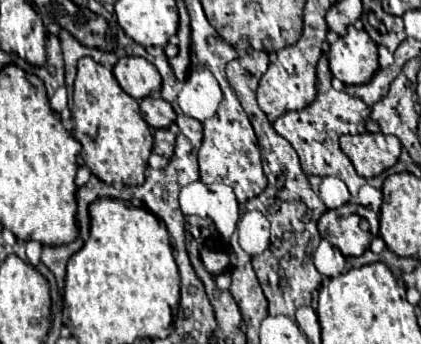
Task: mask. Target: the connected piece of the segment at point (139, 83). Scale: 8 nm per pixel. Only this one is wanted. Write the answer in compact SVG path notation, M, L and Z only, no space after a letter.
M137 56L121 58L115 64L113 74L119 86L135 100L143 100L149 94L159 92L163 86L163 80L155 70L155 66L149 64L145 58L137 58Z

